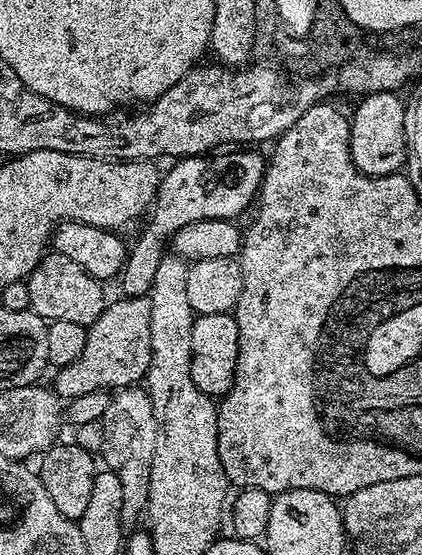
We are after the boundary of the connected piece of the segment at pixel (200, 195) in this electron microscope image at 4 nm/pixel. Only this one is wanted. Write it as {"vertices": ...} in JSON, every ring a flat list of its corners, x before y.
{"vertices":[[231,150,213,155,177,158,160,178,156,197,151,206,148,225,129,248,127,263,118,279,125,296,147,296,153,287,158,264,166,255,168,242,173,234,190,222,206,219,237,220,259,196,264,172,267,169,264,155,256,151]]}

